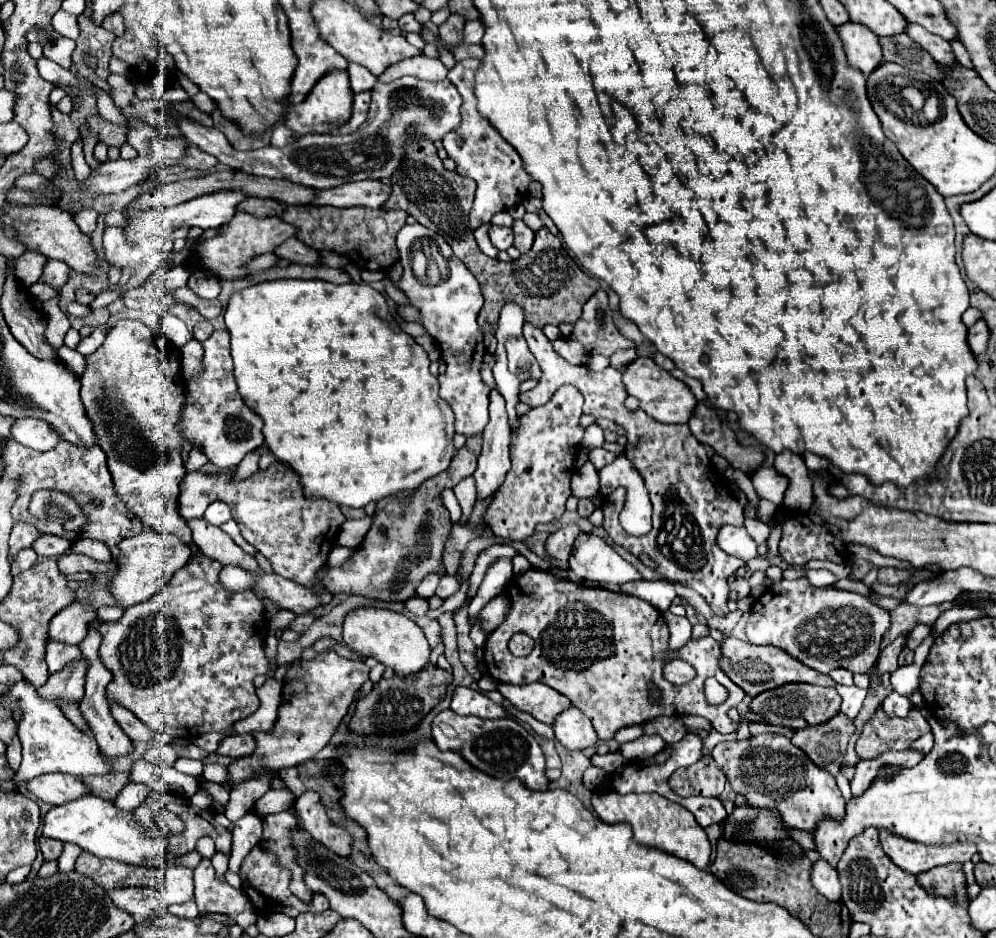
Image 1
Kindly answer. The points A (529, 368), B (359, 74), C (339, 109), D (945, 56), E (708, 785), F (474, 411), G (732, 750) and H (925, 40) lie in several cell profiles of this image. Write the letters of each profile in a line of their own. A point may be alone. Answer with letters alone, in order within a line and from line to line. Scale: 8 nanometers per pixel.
A
B
C
D H
E
F
G

